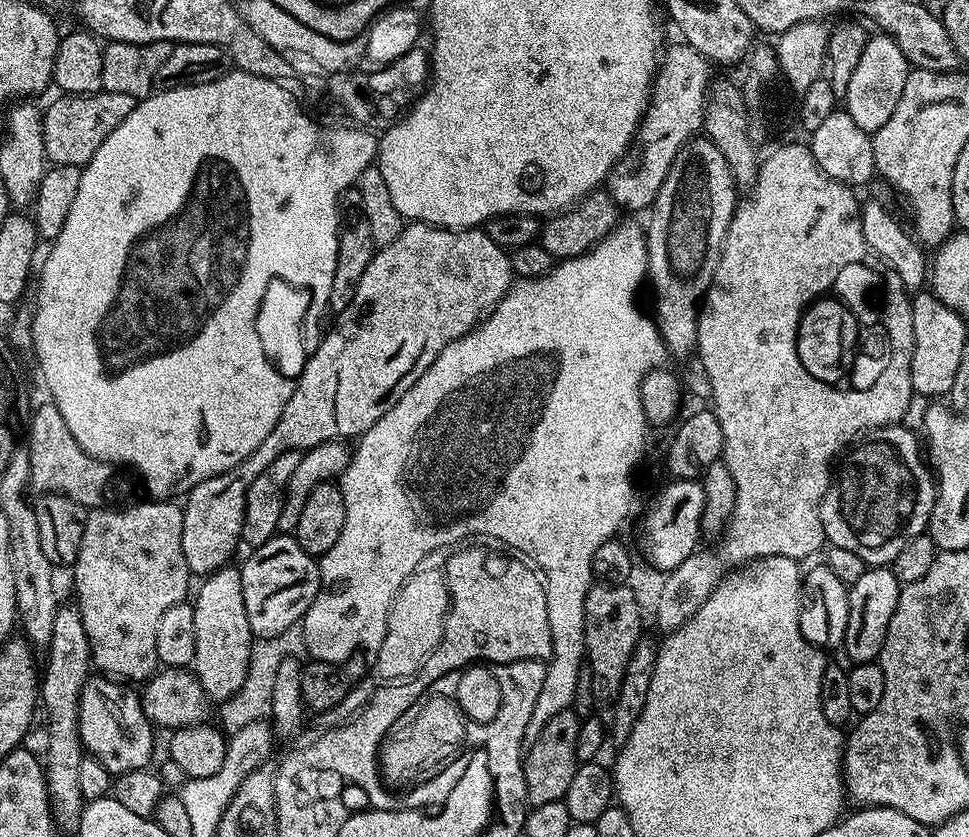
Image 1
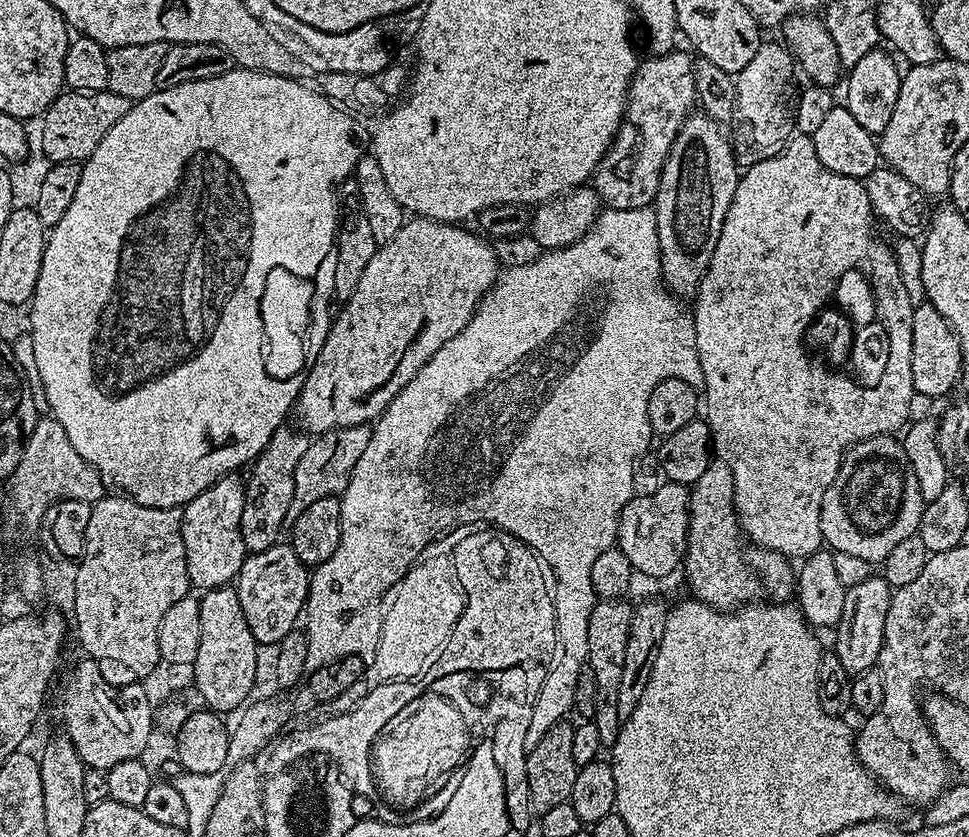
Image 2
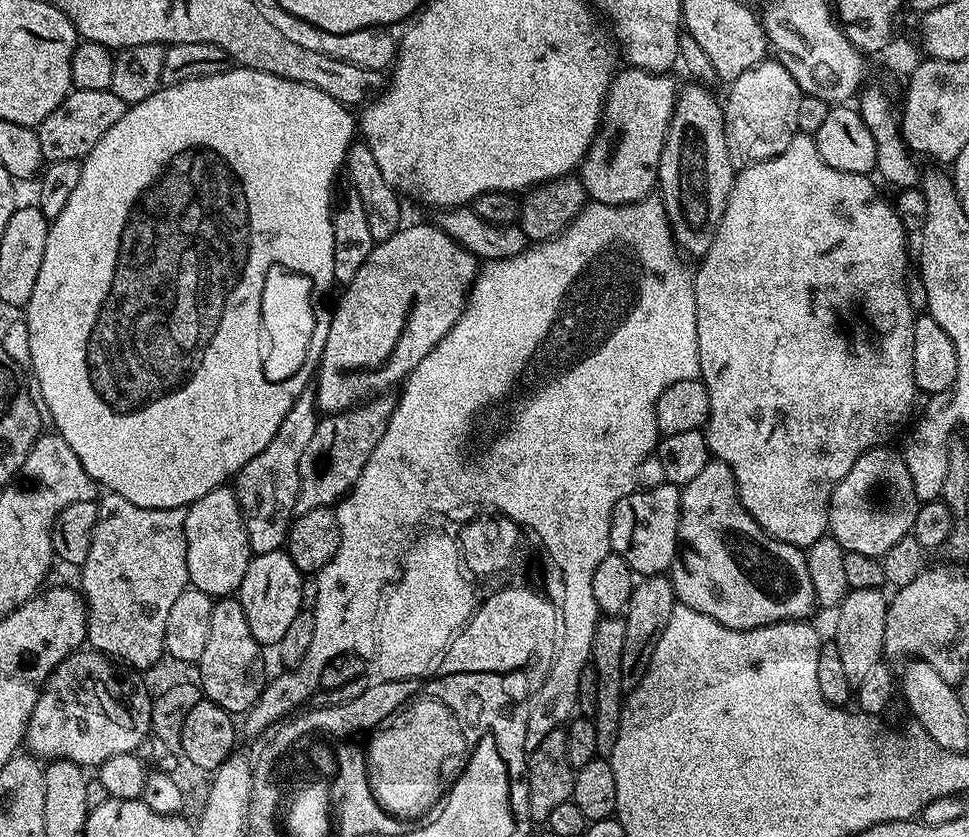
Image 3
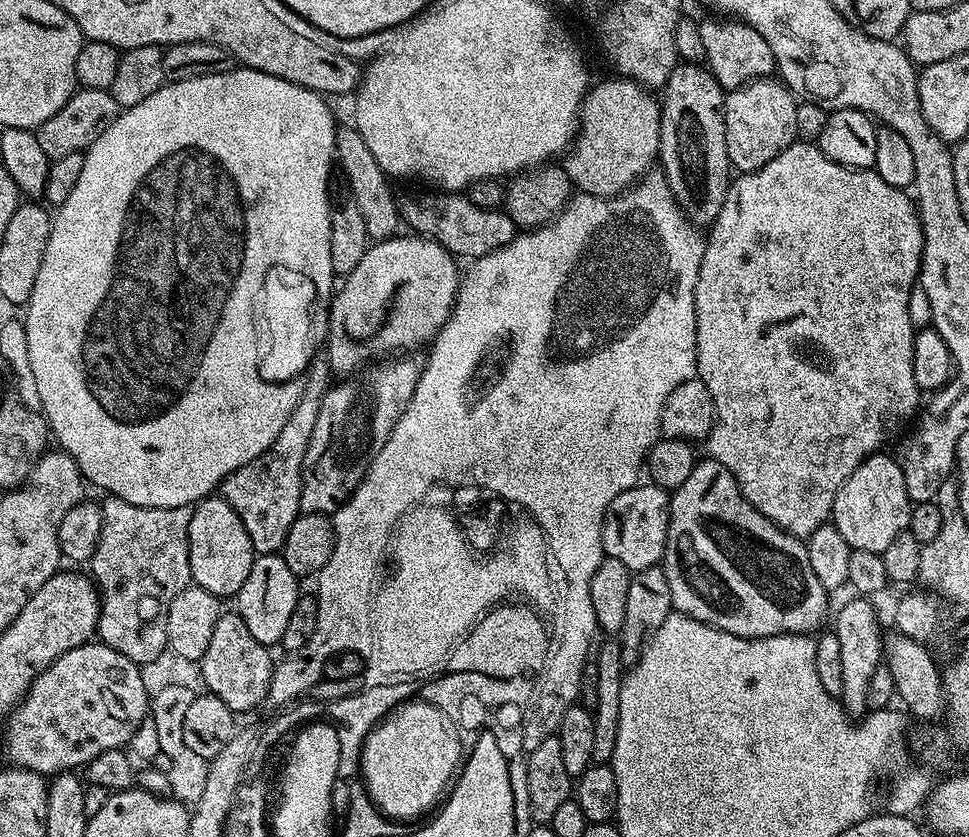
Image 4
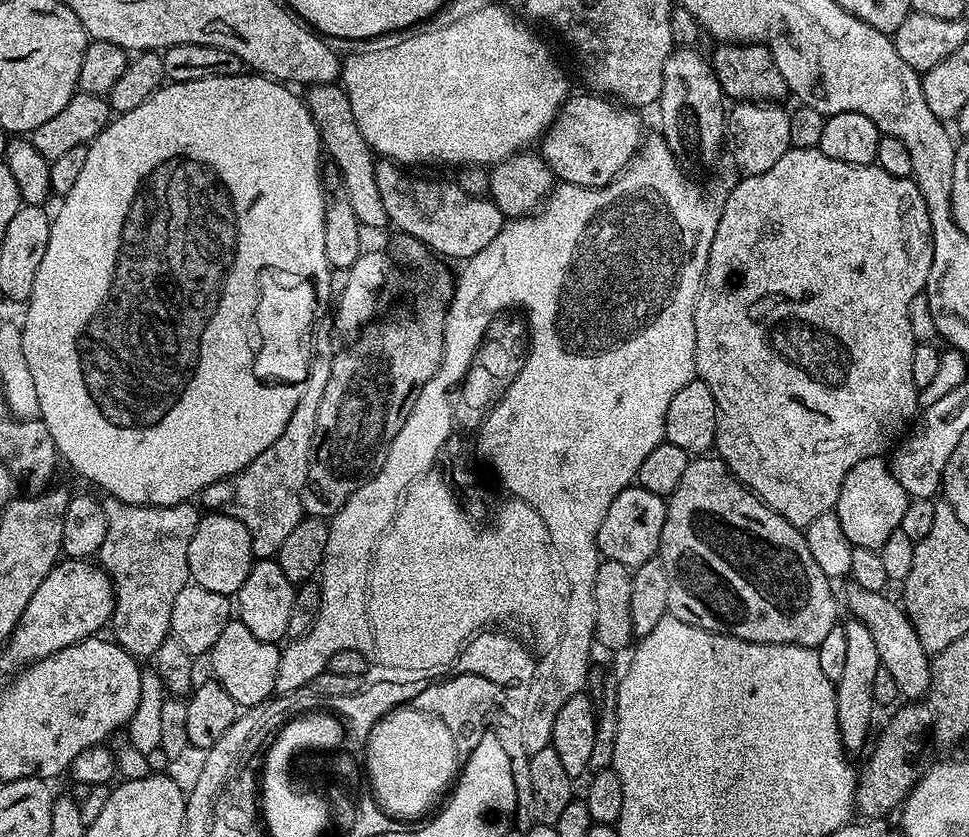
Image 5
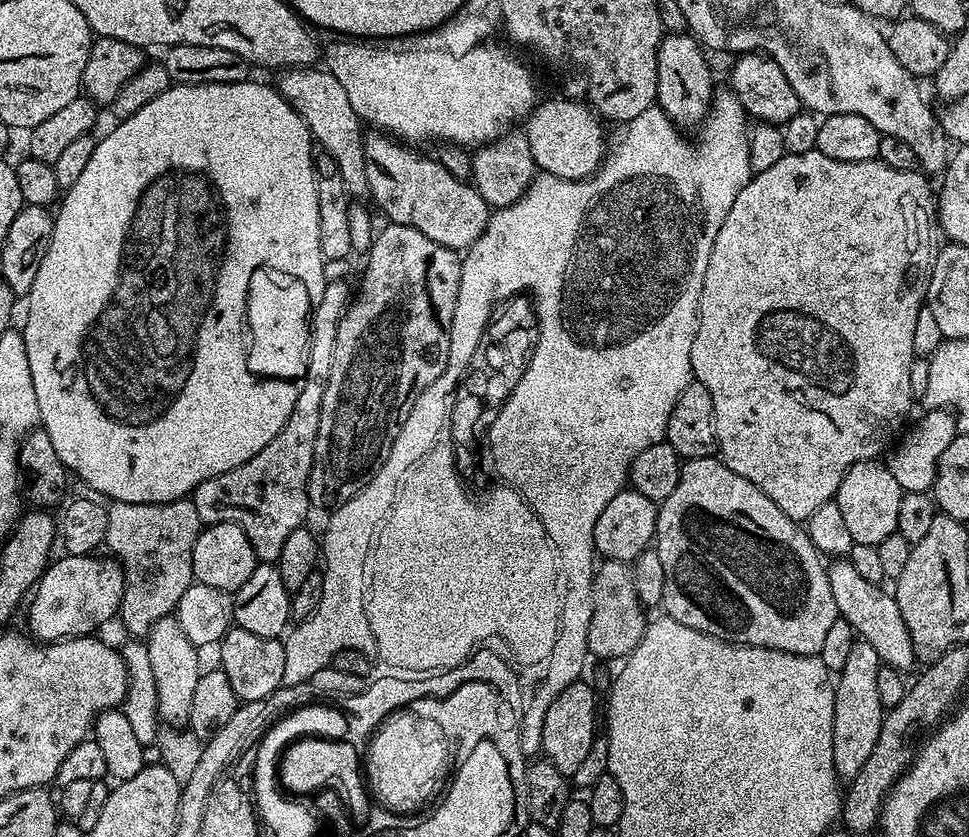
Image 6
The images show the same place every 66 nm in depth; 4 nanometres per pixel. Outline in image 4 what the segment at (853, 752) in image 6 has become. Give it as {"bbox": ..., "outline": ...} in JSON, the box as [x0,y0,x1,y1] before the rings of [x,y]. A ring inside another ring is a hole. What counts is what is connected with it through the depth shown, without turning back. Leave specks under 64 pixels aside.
{"bbox":[834,598,884,718],"outline":[[[852,598],[840,608],[836,616],[834,631],[842,649],[842,694],[838,698],[845,712],[853,718],[859,718],[869,711],[866,693],[874,670],[881,667],[884,655],[884,642],[880,624],[876,621],[876,608],[871,599]]]}

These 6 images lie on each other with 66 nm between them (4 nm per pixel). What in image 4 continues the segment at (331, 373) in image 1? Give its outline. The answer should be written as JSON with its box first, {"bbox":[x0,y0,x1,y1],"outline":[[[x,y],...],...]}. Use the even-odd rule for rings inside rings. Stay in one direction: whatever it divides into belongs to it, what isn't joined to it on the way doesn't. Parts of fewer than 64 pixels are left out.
{"bbox":[188,234,462,598],"outline":[[[397,234],[389,240],[375,241],[366,254],[362,254],[362,262],[358,262],[358,266],[354,266],[352,273],[341,283],[344,285],[341,288],[339,285],[338,291],[331,297],[326,355],[333,373],[355,374],[393,354],[411,353],[411,348],[435,340],[450,318],[462,279],[462,268],[456,265],[459,264],[457,257],[426,236],[407,235]],[[219,494],[205,496],[199,504],[192,508],[188,549],[190,550],[192,584],[202,590],[210,590],[210,594],[221,598],[235,597],[236,593],[242,590],[242,582],[250,578],[252,564],[257,558],[257,553],[252,550],[250,534],[246,534],[246,526],[242,526],[242,518],[238,518],[234,506],[230,506],[230,502],[226,502]]]}

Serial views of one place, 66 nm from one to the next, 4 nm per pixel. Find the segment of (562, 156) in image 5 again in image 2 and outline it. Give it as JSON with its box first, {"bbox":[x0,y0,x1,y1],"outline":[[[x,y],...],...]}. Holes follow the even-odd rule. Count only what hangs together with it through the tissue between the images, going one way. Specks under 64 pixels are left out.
{"bbox":[594,50,697,210],"outline":[[[673,50],[649,55],[649,60],[639,61],[636,72],[632,75],[632,81],[628,87],[628,105],[624,108],[624,120],[620,123],[612,144],[598,162],[594,173],[594,187],[604,208],[634,210],[649,207],[655,201],[664,163],[670,154],[670,146],[682,122],[693,111],[697,103],[694,70],[692,69],[693,57],[687,51],[686,53],[680,51]]]}

